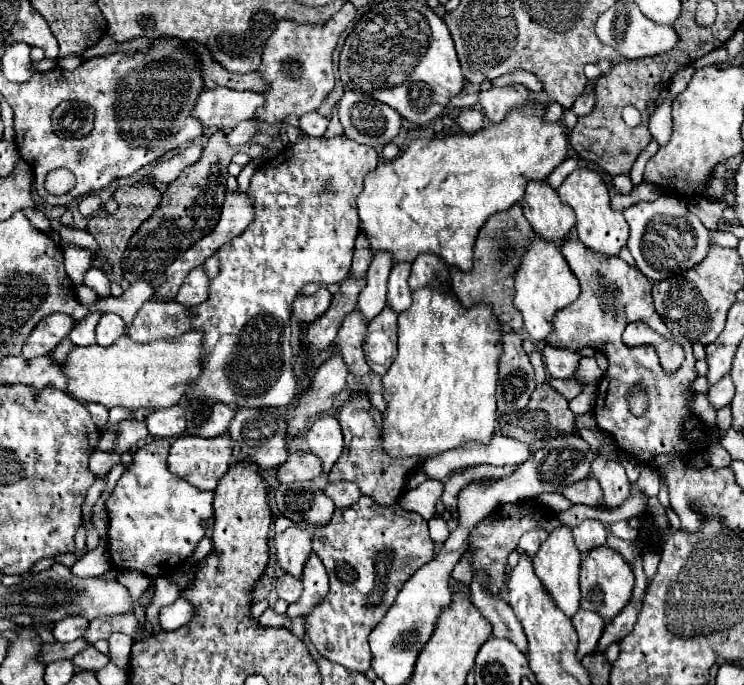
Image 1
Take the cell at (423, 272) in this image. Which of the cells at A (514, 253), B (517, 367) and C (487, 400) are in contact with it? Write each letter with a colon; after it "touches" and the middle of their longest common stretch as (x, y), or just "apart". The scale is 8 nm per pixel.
A: touches (449, 277)
B: apart
C: touches (430, 285)

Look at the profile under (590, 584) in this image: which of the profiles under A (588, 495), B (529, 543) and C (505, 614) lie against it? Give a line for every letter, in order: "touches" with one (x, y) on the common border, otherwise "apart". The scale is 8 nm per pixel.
A: apart
B: apart
C: apart

